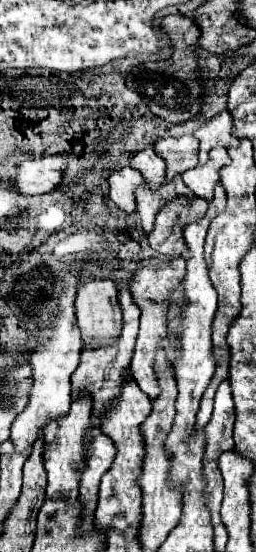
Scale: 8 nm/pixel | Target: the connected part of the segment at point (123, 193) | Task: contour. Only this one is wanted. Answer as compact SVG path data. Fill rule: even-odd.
M131 166L117 168L109 176L109 198L119 208L133 214L135 212L135 188L143 182L145 180L141 178L141 172L133 170Z

